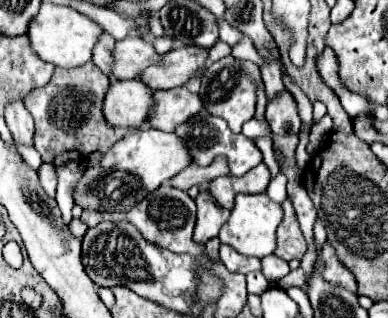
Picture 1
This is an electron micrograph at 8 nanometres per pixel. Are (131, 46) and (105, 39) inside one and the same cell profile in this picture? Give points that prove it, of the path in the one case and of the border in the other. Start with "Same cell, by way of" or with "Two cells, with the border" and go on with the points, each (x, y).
Two cells, with the border (110, 77), (111, 66), (113, 63), (112, 55), (113, 50), (115, 49), (116, 40)

